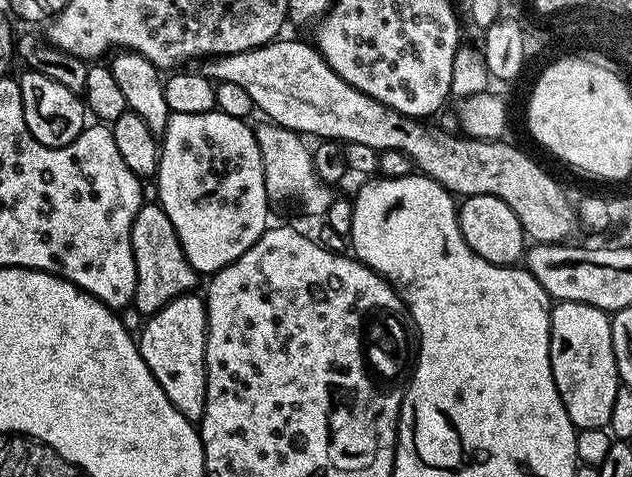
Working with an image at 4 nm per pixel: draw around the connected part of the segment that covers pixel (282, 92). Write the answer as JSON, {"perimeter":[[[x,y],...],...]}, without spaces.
{"perimeter":[[[276,39],[269,45],[262,45],[249,51],[241,51],[233,55],[207,59],[202,62],[201,72],[203,76],[211,78],[218,83],[238,83],[242,89],[253,99],[256,110],[268,122],[274,122],[283,128],[289,128],[300,135],[312,133],[315,139],[330,139],[340,143],[352,145],[353,143],[365,143],[365,147],[373,147],[380,151],[401,151],[409,155],[412,166],[422,176],[432,177],[437,183],[441,183],[453,195],[460,198],[473,195],[497,195],[501,203],[509,203],[513,215],[521,219],[521,227],[524,234],[532,242],[540,245],[554,245],[566,242],[577,229],[577,209],[567,198],[567,193],[530,157],[522,153],[515,145],[506,145],[507,141],[479,140],[466,135],[446,133],[440,127],[428,123],[426,120],[409,115],[401,115],[401,111],[393,111],[385,103],[377,103],[365,91],[357,91],[357,87],[349,87],[329,63],[320,55],[318,49],[310,40],[307,41],[283,41]]]}

